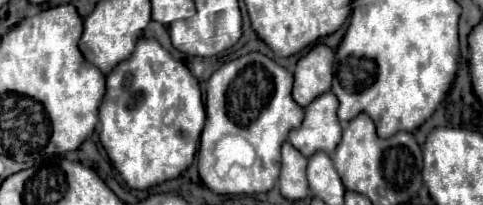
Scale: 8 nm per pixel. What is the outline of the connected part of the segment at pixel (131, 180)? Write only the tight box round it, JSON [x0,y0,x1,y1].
[97,37,206,189]

